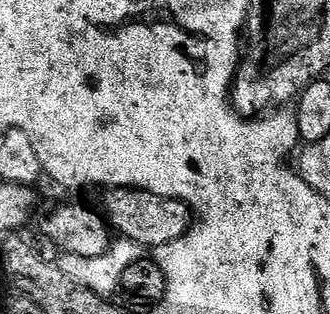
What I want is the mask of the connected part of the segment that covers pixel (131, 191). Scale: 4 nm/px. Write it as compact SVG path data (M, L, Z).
M108 187L103 196L102 215L108 225L125 240L132 240L137 246L148 244L151 250L165 246L184 235L193 223L191 209L185 202L168 196L158 196L144 188Z

